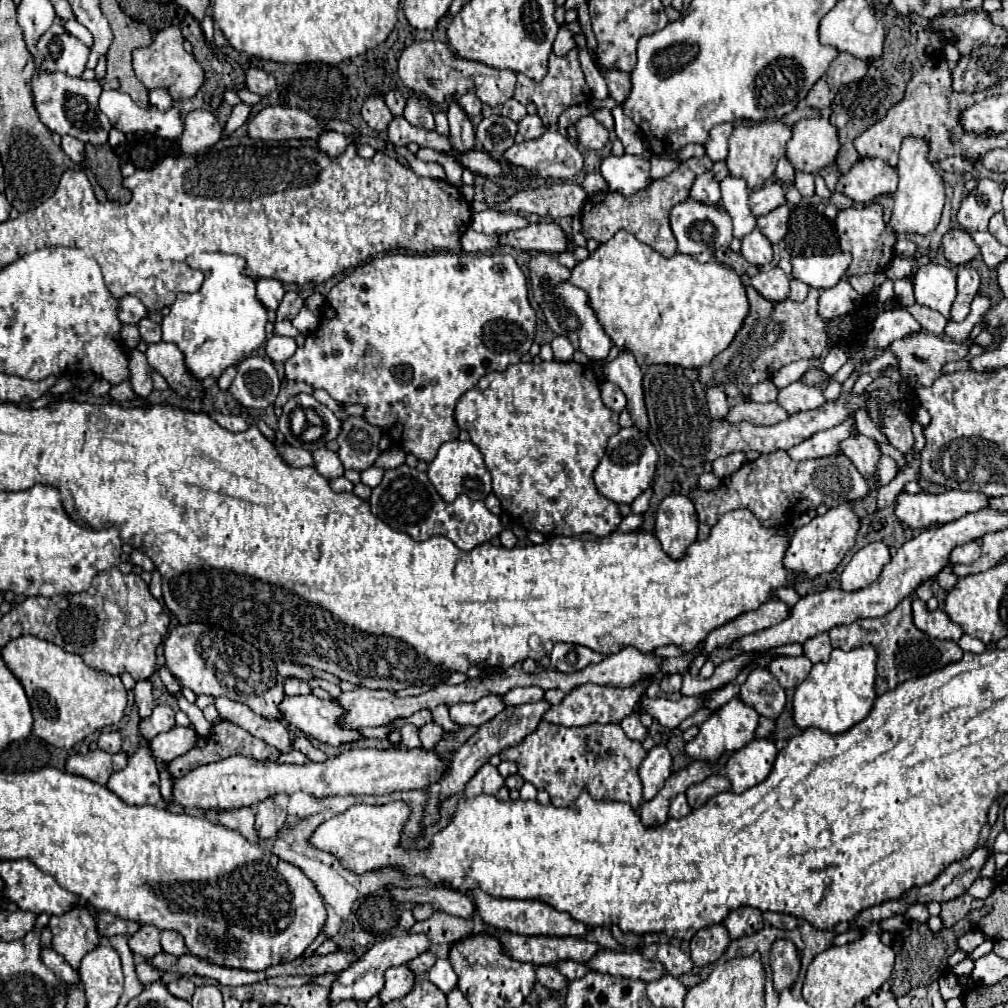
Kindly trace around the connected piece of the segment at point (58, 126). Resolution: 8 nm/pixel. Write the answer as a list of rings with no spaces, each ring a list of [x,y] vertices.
[[[38,67],[38,75],[34,77],[32,87],[34,87],[34,101],[40,121],[50,131],[56,131],[60,135],[70,135],[92,145],[104,145],[108,141],[108,133],[112,125],[98,107],[98,97],[102,91],[98,81],[82,81],[66,73],[44,73]]]

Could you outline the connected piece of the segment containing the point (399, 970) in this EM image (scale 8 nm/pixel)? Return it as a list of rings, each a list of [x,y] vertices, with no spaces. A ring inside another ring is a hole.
[[[408,965],[390,967],[386,971],[386,985],[380,991],[382,1003],[390,1003],[394,999],[402,999],[404,995],[408,995],[414,989],[414,983],[416,983],[416,975],[408,969]]]

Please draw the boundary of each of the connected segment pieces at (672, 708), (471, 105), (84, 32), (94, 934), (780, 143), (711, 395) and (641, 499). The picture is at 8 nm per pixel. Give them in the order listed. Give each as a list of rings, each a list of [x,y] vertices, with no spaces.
[[[694,695],[694,697],[682,697],[678,701],[670,699],[642,699],[642,709],[646,709],[656,721],[660,721],[668,729],[676,729],[686,717],[694,715],[698,709],[704,707],[706,695]]]
[[[466,93],[458,99],[458,105],[462,107],[462,111],[466,111],[466,115],[480,115],[482,111],[482,103],[474,93]]]
[[[56,19],[58,23],[62,23],[62,27],[66,27],[74,37],[78,37],[86,47],[92,47],[92,41],[94,41],[94,37],[92,37],[92,33],[82,25],[82,23],[78,23],[76,19],[70,19],[70,21],[64,21],[64,19]]]
[[[72,907],[72,911],[60,917],[50,917],[48,927],[52,931],[52,949],[60,953],[76,971],[82,957],[100,943],[94,915],[90,915],[84,907]]]
[[[782,121],[736,125],[732,131],[732,137],[730,137],[730,153],[726,159],[730,175],[744,179],[750,189],[762,187],[764,181],[774,175],[778,159],[784,157],[788,139],[790,139],[790,127],[786,127]]]
[[[714,385],[714,387],[708,389],[706,399],[708,399],[710,415],[714,415],[716,419],[724,419],[724,417],[726,417],[726,411],[728,411],[728,399],[726,399],[726,393],[724,393],[720,387]]]
[[[652,487],[650,489],[646,489],[642,495],[638,495],[634,501],[632,501],[632,513],[646,513],[646,509],[648,509],[648,501],[650,501],[650,497],[652,497]]]

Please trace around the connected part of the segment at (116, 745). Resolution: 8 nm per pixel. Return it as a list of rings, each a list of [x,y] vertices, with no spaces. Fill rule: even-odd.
[[[104,731],[98,737],[98,747],[106,753],[118,753],[122,749],[122,735],[118,731]]]

